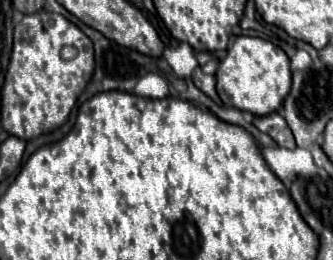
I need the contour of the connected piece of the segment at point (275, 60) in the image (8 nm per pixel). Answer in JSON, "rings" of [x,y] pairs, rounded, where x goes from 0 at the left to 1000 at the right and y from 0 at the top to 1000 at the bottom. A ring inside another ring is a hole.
{"rings":[[[715,138],[679,192],[649,277],[649,346],[667,400],[763,446],[829,431],[871,354],[871,315],[871,231],[853,192],[805,154],[757,138]]]}

